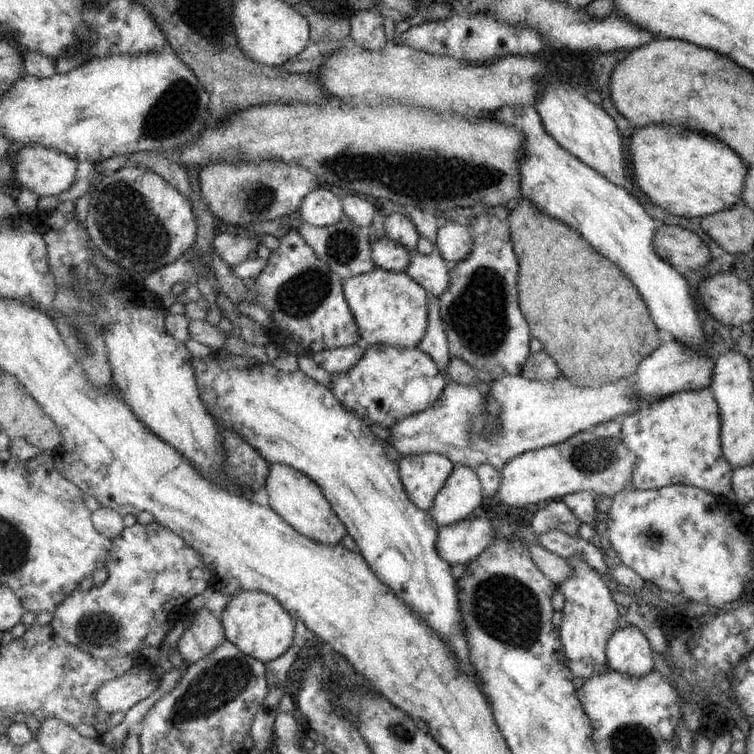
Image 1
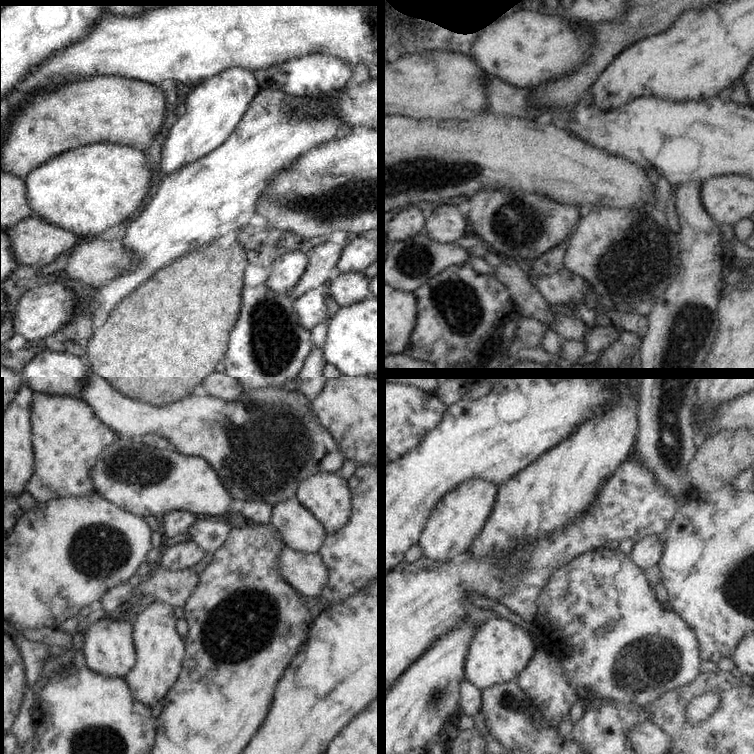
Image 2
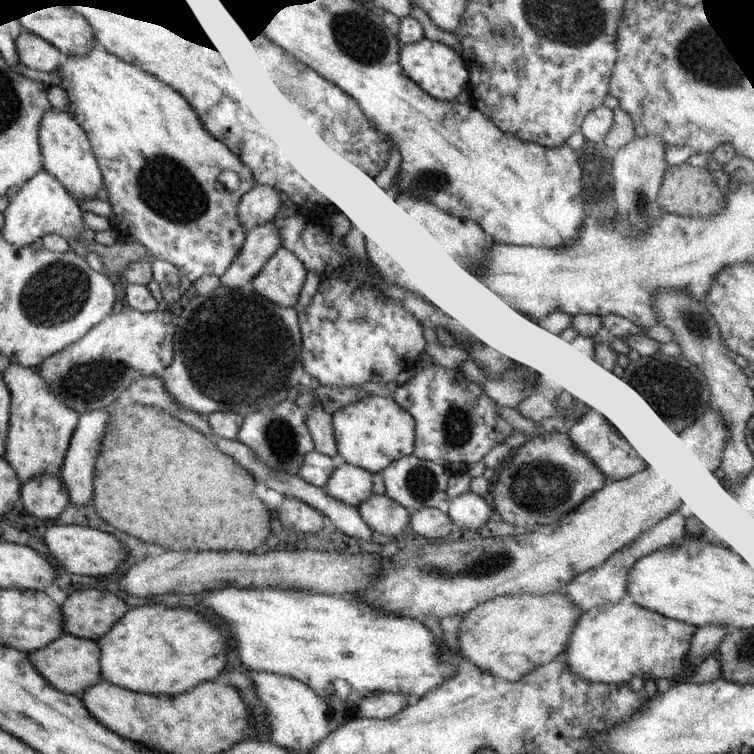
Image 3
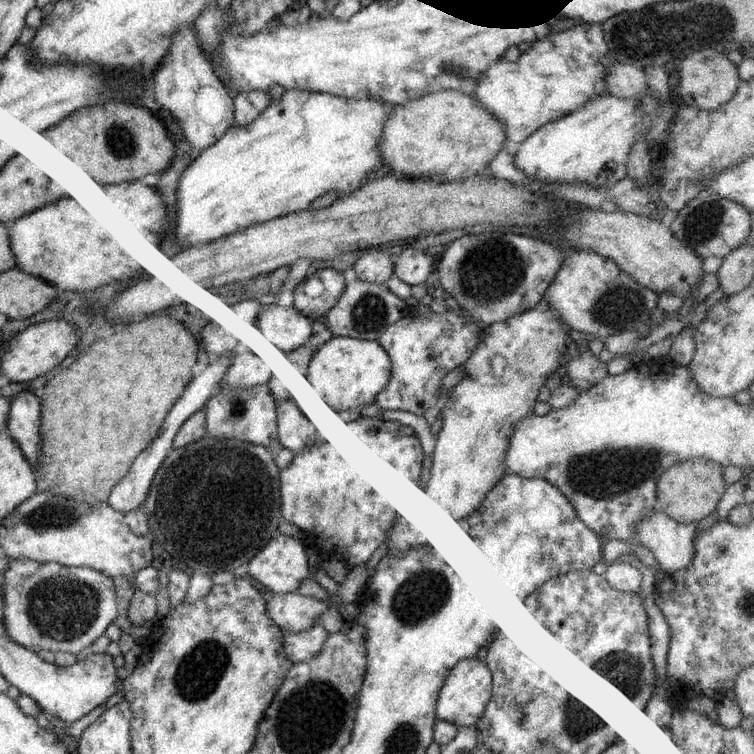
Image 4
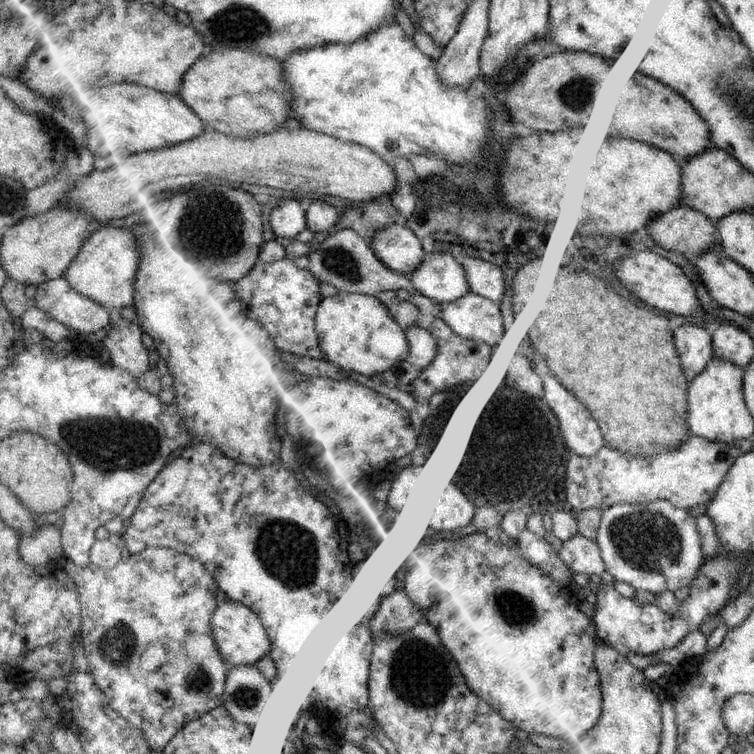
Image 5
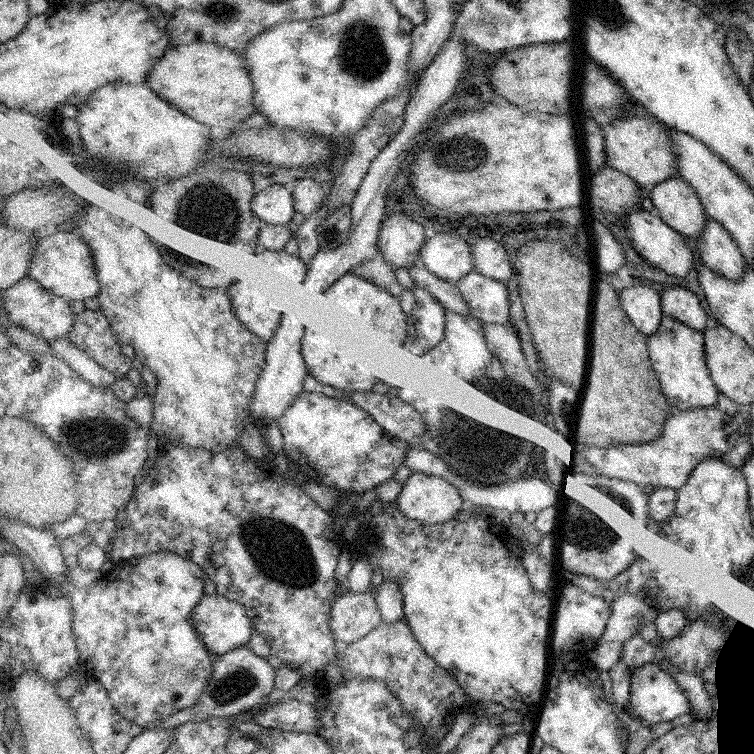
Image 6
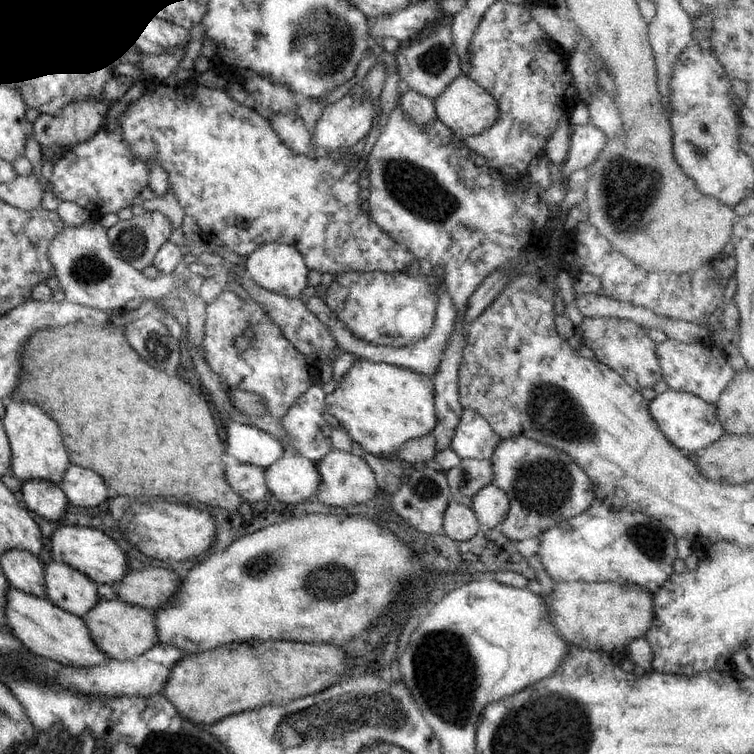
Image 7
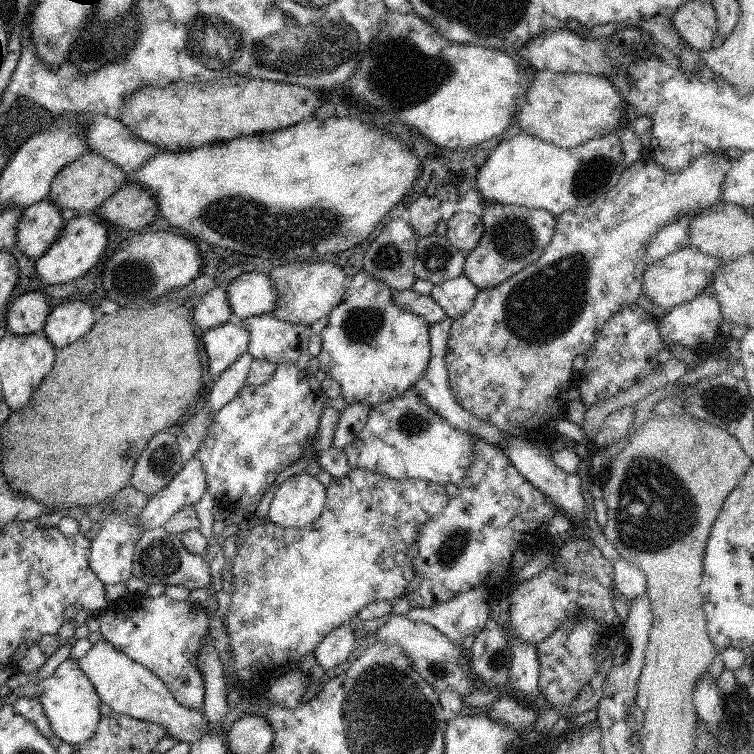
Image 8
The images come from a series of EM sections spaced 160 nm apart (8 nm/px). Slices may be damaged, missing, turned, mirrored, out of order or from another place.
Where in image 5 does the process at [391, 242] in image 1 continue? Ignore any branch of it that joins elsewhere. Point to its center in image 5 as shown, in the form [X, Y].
[441, 277]

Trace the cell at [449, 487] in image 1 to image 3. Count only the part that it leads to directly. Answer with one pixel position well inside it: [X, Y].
[259, 242]

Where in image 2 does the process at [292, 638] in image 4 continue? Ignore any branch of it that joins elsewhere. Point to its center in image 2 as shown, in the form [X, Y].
[305, 573]

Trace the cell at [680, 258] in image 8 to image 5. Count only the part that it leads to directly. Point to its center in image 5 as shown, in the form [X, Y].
[109, 263]

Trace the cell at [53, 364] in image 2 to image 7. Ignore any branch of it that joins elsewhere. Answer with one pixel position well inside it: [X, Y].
[46, 500]

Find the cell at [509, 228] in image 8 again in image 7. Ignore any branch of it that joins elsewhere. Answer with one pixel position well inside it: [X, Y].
[542, 487]

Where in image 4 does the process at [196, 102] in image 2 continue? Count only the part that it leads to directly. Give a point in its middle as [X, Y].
[184, 84]

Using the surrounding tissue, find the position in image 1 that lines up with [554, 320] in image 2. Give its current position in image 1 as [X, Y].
[204, 301]

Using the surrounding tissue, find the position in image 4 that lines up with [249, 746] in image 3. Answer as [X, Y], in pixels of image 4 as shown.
[138, 110]

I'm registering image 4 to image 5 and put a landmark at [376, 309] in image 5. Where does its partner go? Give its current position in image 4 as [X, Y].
[333, 356]

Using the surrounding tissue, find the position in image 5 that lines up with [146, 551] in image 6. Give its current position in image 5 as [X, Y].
[167, 551]

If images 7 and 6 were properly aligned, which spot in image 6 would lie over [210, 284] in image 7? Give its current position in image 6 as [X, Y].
[511, 491]

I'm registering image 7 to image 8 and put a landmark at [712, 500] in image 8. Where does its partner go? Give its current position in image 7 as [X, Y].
[681, 189]

